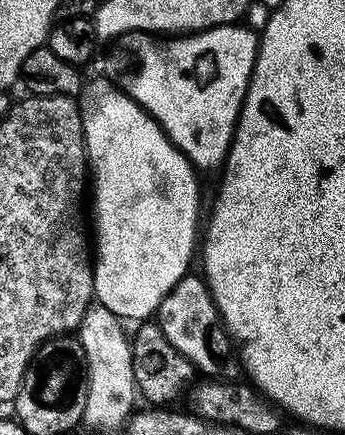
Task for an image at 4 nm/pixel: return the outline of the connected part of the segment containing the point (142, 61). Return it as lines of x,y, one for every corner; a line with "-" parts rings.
242,23
232,25
217,25
211,29
202,29
198,33
188,33
185,35
170,35
163,39
161,36
152,33
125,33
118,38
114,49
110,53
110,58
106,61
106,69
109,80
113,81
118,88
125,91
140,108
149,113
152,120
162,128
166,133
169,141
180,150
181,153
194,165
195,170
203,171
202,169
221,170
226,163
226,156
230,150
230,144
234,138
234,129
238,126
238,112
242,110
242,104
246,98
246,92
250,86
250,76
254,70
256,63
256,55
258,54
259,34
255,30
247,27

